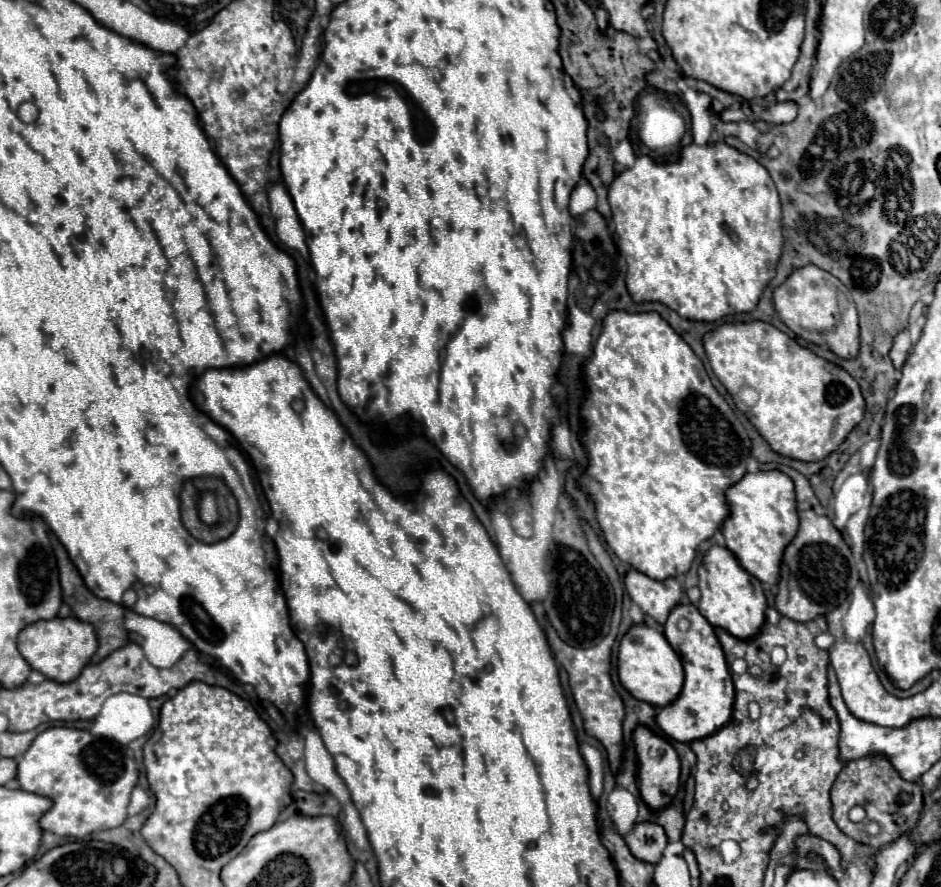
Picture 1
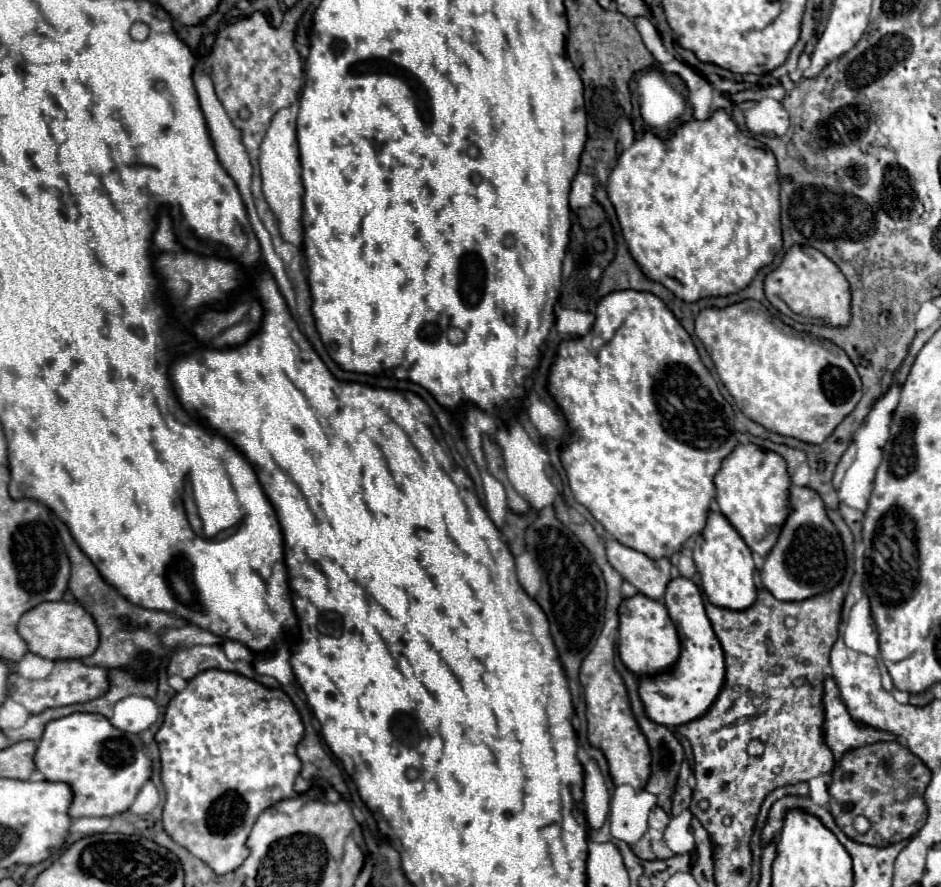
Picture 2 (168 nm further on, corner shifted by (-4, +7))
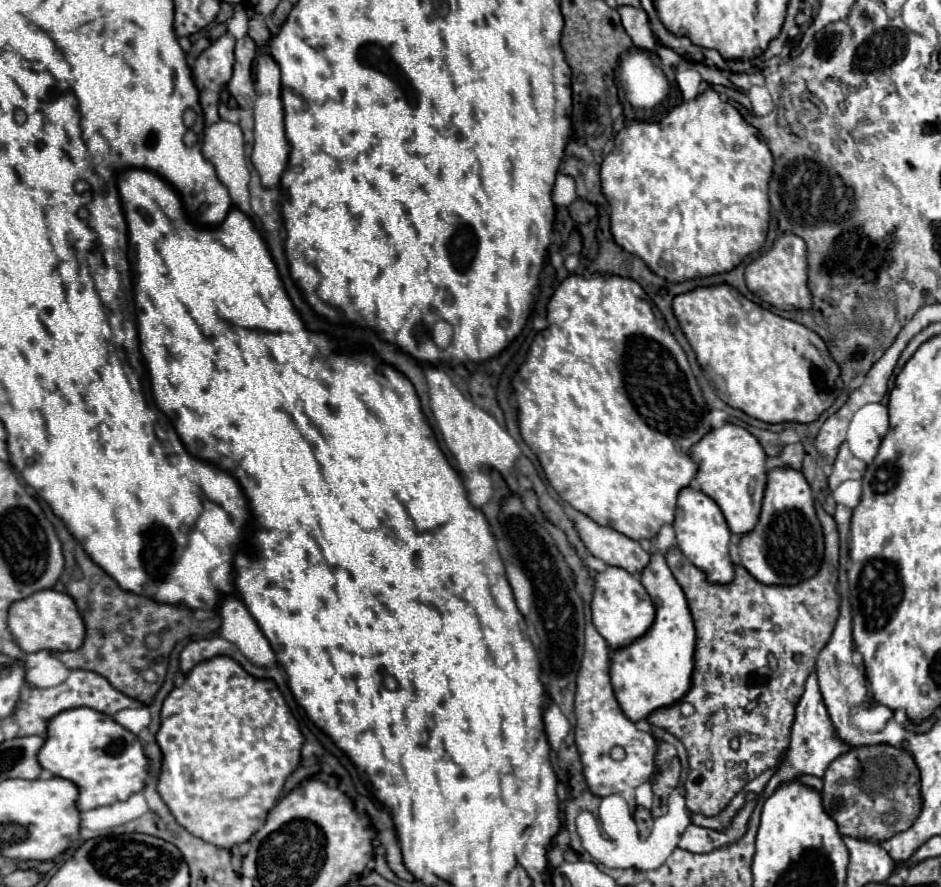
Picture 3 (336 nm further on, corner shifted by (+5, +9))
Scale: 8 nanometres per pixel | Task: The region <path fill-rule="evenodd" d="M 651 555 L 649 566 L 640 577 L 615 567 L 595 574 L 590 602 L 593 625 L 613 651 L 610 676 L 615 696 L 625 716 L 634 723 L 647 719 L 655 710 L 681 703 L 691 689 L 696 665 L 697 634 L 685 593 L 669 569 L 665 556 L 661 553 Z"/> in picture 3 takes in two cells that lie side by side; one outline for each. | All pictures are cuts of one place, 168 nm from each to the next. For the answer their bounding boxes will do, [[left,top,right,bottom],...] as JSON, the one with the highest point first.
[[610,553,697,723],[590,567,655,652]]

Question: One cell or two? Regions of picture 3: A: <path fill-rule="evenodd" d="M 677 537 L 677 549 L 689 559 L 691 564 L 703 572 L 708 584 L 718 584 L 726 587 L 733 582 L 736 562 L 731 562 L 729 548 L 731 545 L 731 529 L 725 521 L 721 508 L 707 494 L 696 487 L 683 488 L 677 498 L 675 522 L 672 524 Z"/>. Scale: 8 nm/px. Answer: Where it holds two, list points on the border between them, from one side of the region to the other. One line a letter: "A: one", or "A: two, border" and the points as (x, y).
A: one

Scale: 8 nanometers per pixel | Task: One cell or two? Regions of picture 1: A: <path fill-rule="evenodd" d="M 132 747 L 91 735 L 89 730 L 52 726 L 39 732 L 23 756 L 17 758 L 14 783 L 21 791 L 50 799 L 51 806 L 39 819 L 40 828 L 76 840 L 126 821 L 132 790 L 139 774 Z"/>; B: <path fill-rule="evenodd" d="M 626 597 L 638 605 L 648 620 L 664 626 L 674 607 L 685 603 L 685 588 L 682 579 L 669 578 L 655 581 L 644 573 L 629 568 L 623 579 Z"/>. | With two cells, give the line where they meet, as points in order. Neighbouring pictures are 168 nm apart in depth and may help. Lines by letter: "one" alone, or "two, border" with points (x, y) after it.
A: one
B: one

